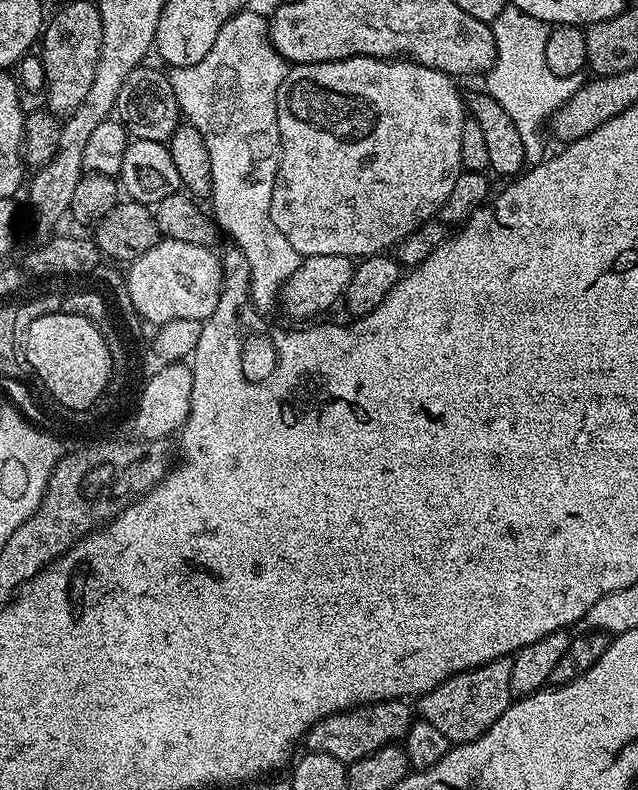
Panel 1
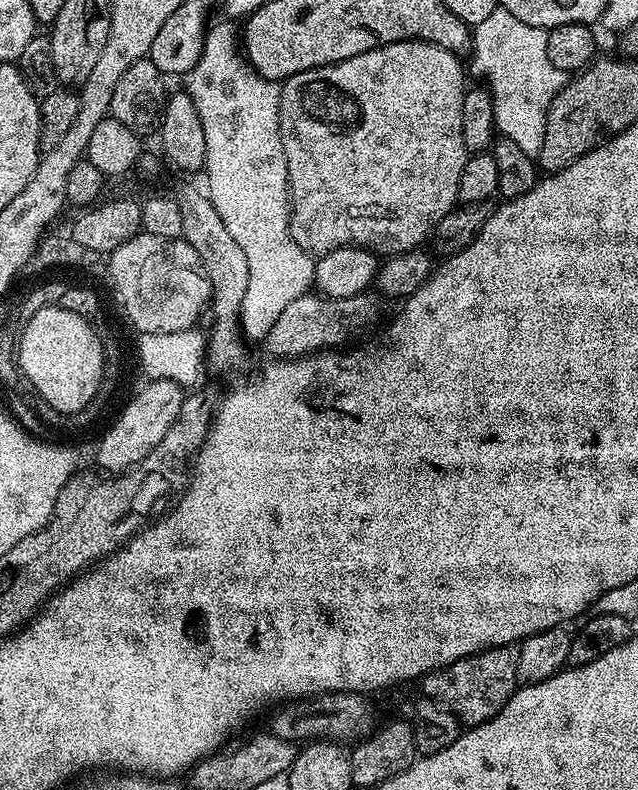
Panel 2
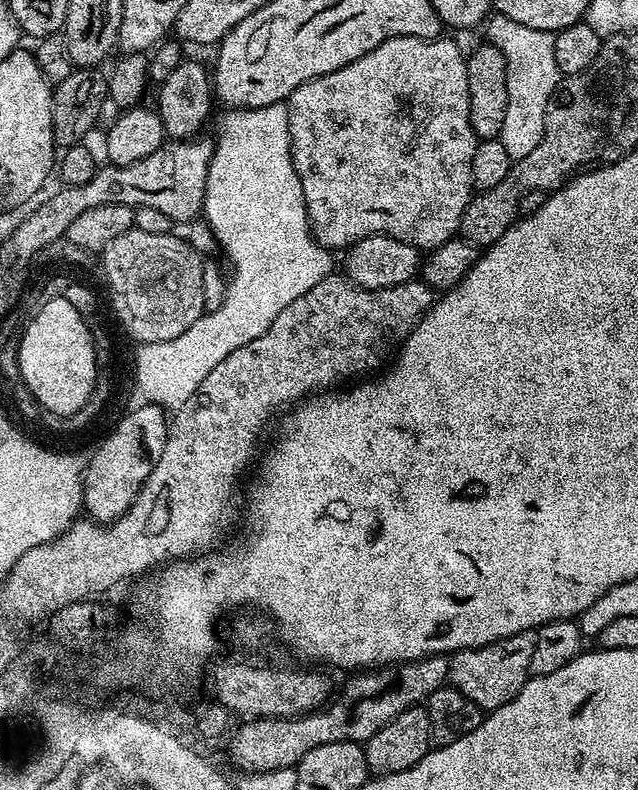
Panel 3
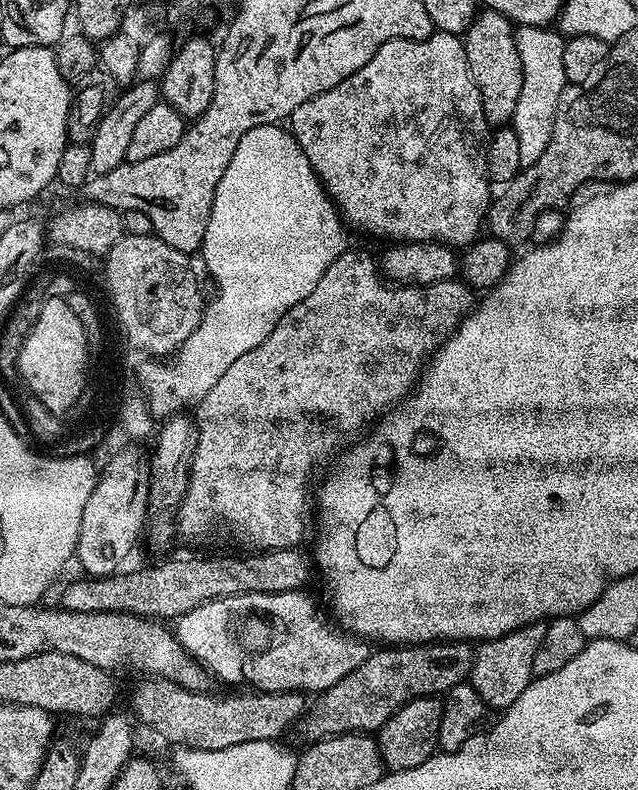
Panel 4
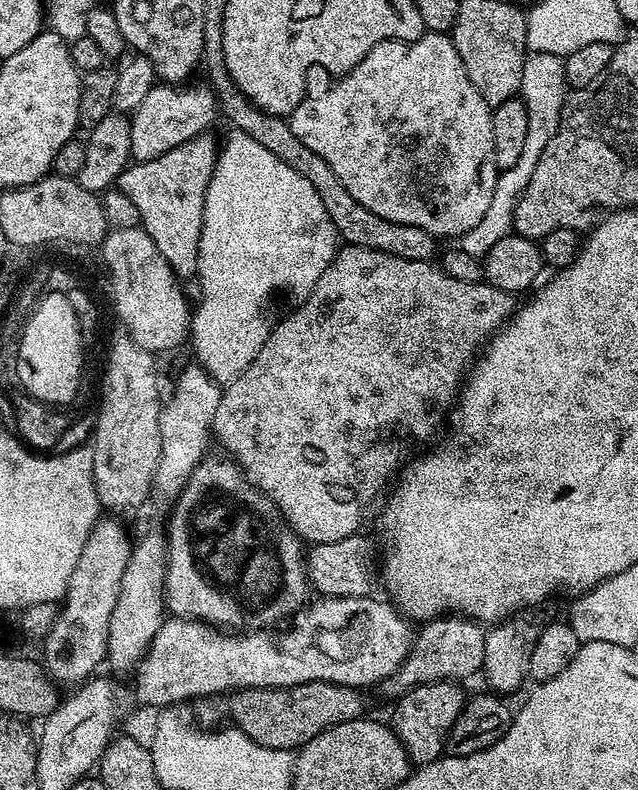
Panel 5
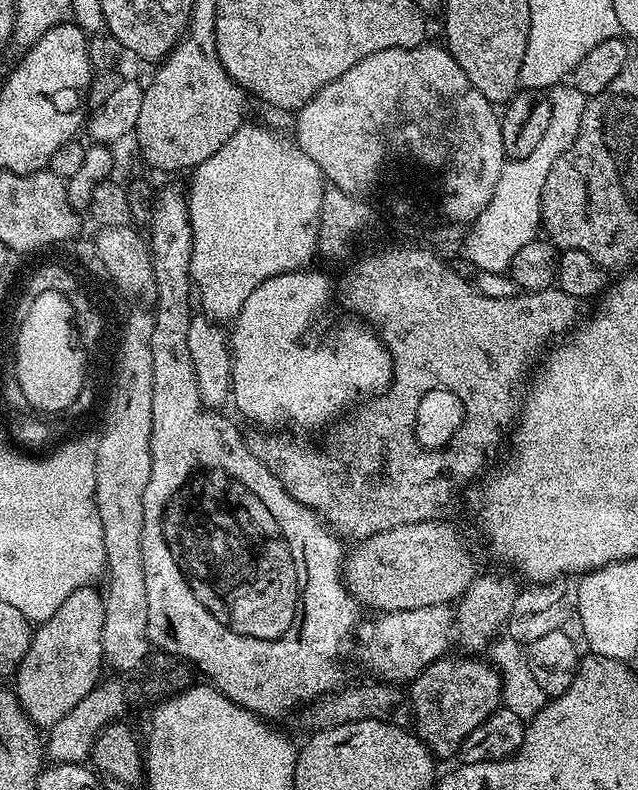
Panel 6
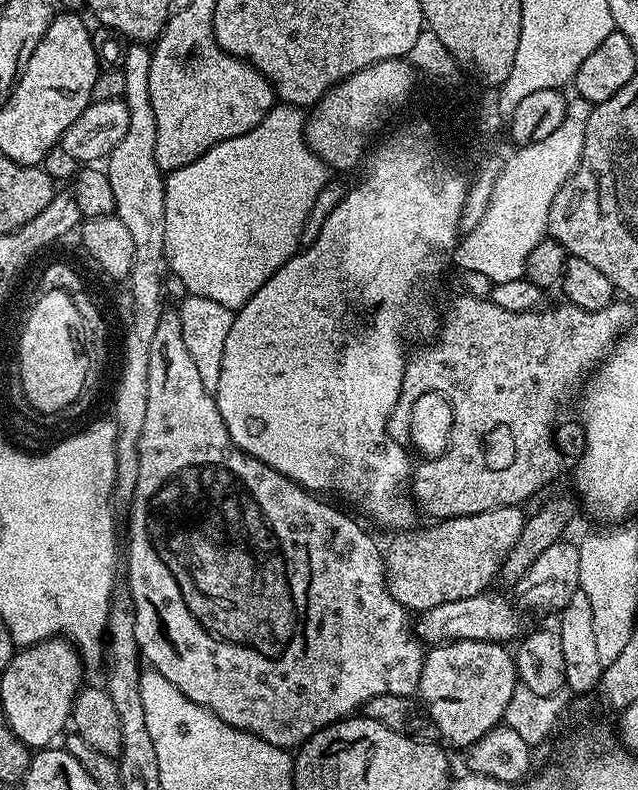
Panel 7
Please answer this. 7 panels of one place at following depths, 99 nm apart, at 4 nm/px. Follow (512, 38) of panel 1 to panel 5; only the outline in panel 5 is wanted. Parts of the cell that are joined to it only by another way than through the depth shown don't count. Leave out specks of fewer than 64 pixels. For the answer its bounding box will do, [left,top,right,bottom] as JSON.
[458,52,569,258]

